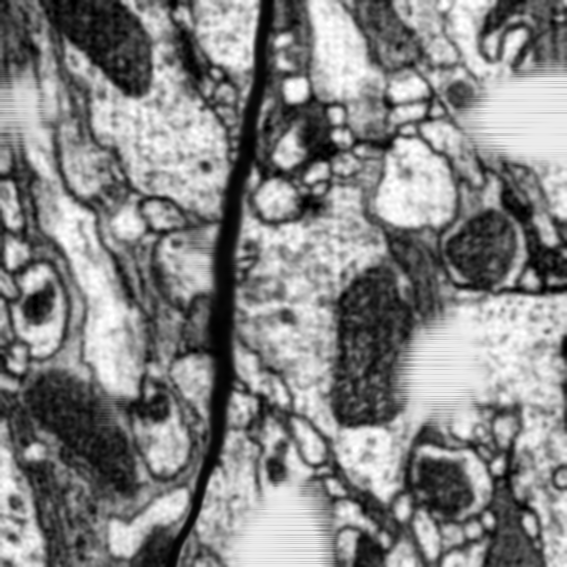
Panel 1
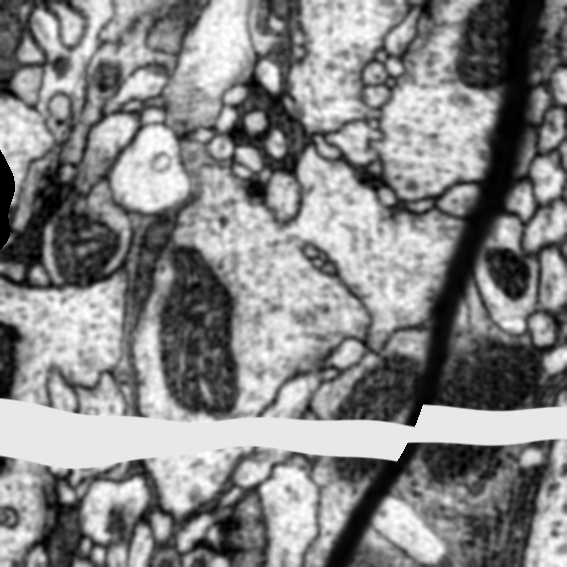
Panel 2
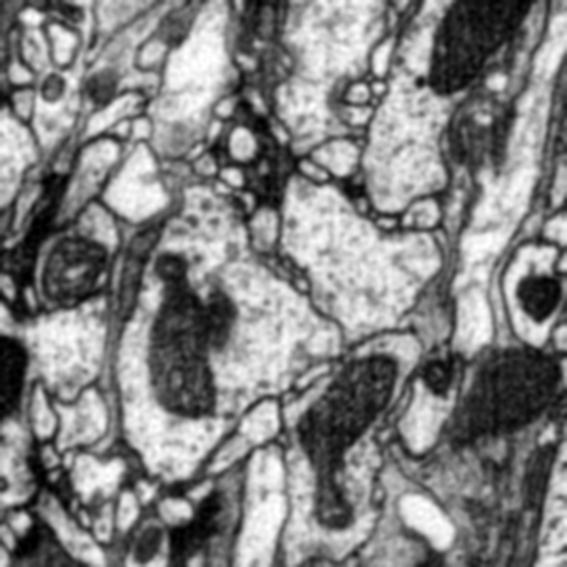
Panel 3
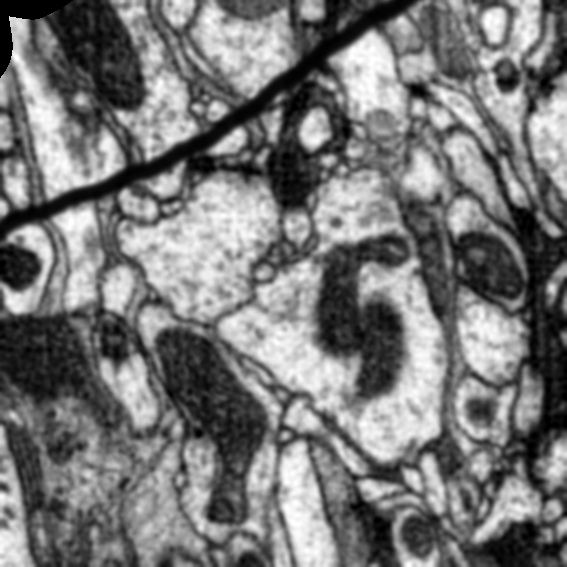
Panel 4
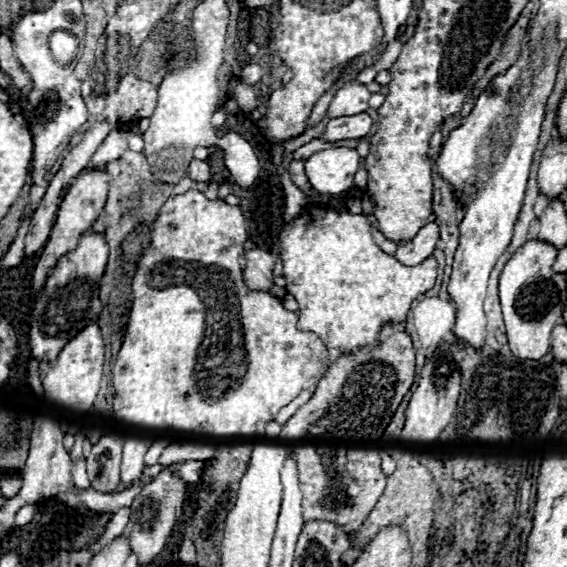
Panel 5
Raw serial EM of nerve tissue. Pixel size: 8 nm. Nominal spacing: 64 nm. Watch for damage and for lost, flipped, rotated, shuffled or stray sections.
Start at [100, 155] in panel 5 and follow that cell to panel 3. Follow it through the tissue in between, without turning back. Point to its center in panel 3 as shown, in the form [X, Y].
[122, 131]

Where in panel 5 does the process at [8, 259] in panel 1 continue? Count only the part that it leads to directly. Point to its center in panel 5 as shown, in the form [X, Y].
[555, 228]

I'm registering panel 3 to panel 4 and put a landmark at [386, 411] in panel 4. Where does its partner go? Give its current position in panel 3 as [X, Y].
[176, 419]

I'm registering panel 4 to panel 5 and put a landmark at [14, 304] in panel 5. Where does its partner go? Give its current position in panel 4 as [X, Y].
[544, 266]

